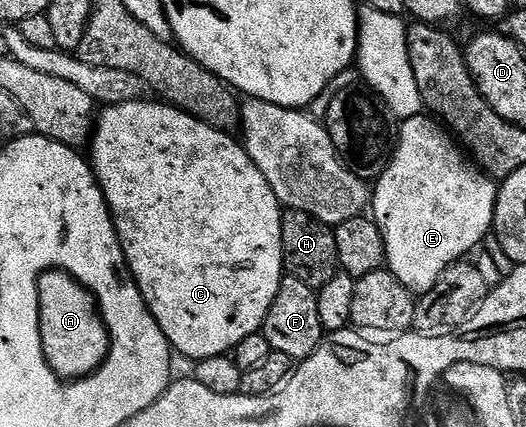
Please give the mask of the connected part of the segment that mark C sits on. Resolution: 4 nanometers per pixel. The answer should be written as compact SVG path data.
M143 99L119 105L108 105L97 114L88 146L90 167L94 171L98 186L102 188L102 194L110 209L110 218L114 220L126 262L136 279L136 287L140 287L140 295L144 295L144 303L148 311L152 311L156 323L160 323L160 331L164 331L171 350L177 356L179 353L182 357L191 357L191 362L194 363L213 357L224 357L233 354L234 348L244 343L248 335L261 330L264 319L272 307L272 299L276 299L276 291L280 291L280 283L284 276L282 264L282 214L284 209L278 196L272 191L268 179L260 175L260 171L254 166L246 150L235 138L234 141L230 138L233 136L229 132L213 129L208 123L188 115L183 109L175 109L169 103L163 103L158 99L150 100Z

